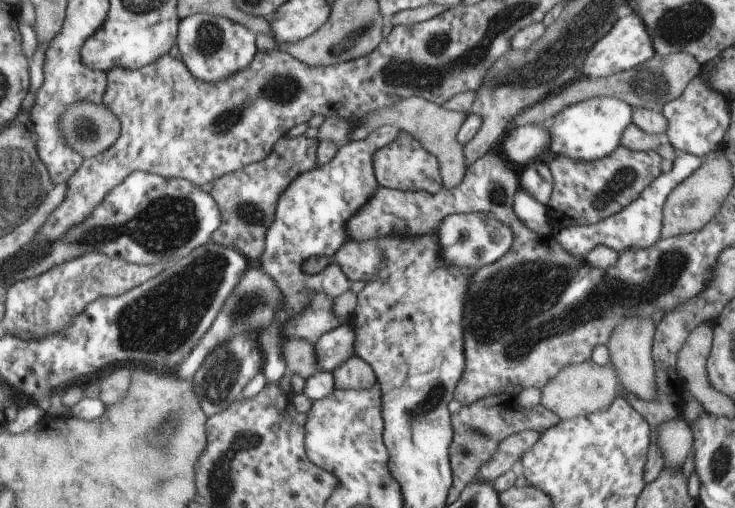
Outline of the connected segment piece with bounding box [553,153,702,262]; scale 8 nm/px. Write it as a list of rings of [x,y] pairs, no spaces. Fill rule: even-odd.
[[[683,153],[681,157],[675,157],[669,172],[659,176],[659,180],[655,180],[655,184],[651,184],[651,188],[647,188],[647,192],[643,192],[643,196],[638,196],[639,200],[635,200],[635,204],[623,207],[623,212],[616,212],[614,215],[608,216],[606,219],[592,225],[571,225],[570,227],[559,229],[553,238],[568,253],[575,255],[583,262],[585,262],[584,256],[587,252],[597,245],[610,248],[616,252],[650,247],[650,244],[657,242],[660,238],[662,204],[666,196],[684,178],[687,178],[694,170],[697,170],[701,161],[701,158],[698,156],[687,153]]]

